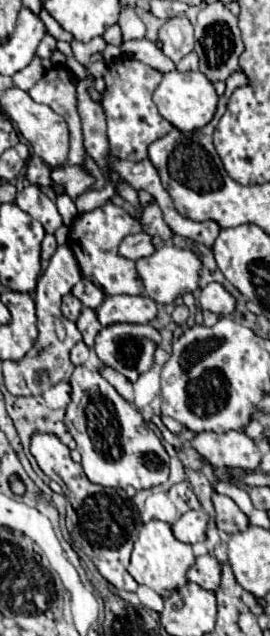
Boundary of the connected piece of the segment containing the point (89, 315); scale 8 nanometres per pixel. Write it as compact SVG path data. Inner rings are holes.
M85 308L83 314L81 314L79 320L77 320L77 328L79 328L79 332L83 334L83 342L85 342L89 348L93 348L93 340L95 340L95 336L97 336L99 330L101 330L101 324L99 324L99 320L97 320L95 310Z

